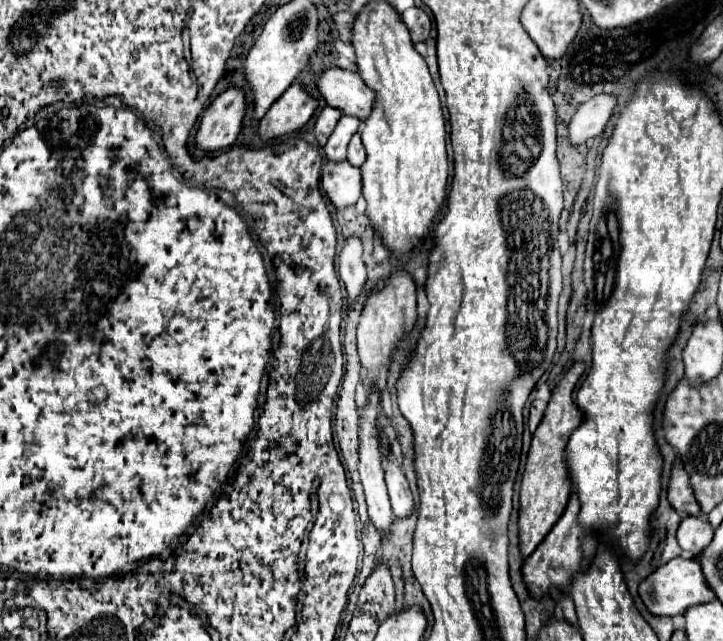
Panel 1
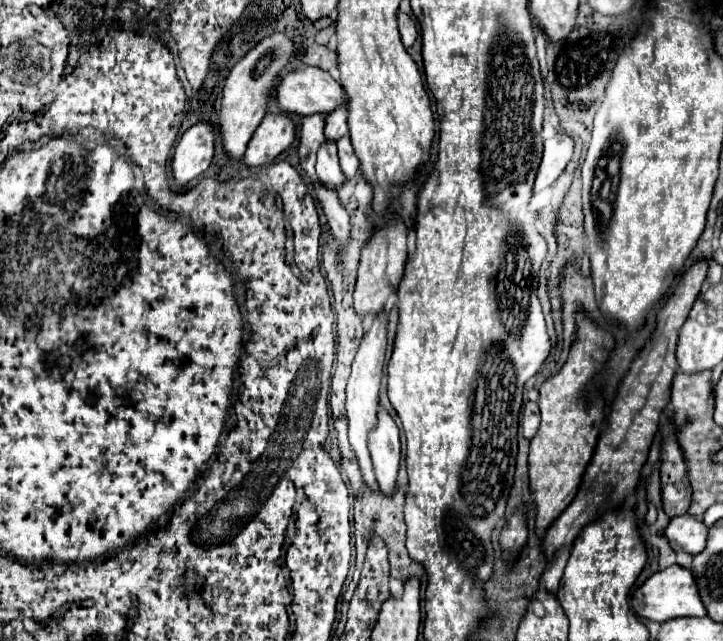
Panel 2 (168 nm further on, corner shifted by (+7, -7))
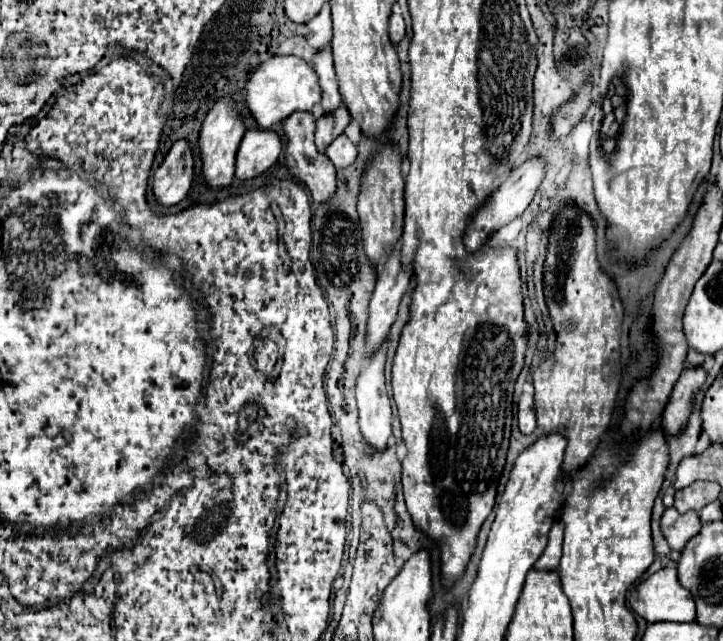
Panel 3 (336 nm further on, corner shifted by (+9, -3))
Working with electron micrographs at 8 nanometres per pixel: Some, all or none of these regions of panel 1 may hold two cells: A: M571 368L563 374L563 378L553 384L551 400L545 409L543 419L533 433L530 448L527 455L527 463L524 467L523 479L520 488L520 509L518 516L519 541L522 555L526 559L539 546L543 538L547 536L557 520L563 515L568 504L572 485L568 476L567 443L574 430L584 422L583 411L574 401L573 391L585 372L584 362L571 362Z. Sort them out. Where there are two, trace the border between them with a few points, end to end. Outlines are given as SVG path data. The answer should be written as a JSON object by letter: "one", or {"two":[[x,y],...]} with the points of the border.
{"A":"one"}

